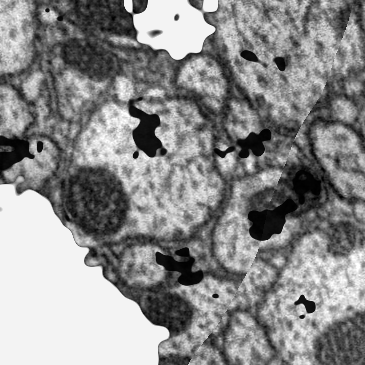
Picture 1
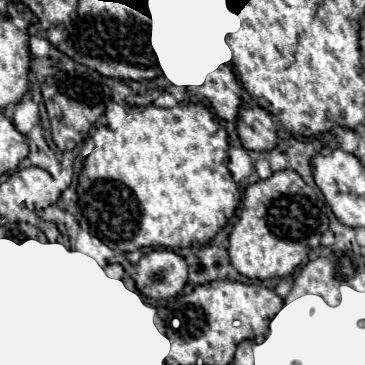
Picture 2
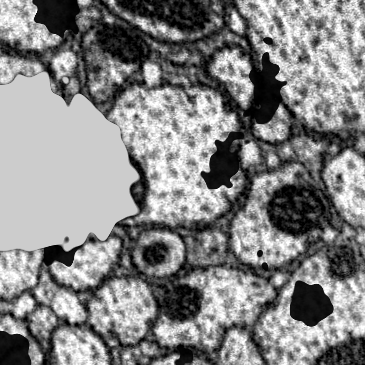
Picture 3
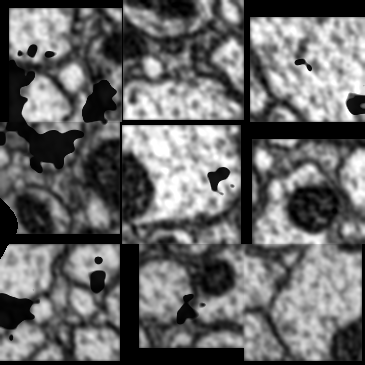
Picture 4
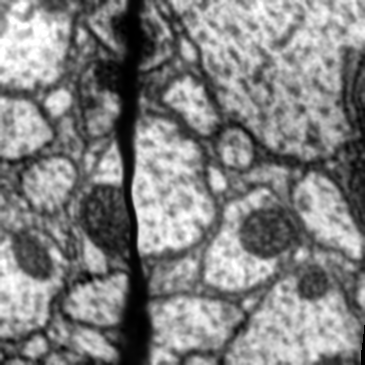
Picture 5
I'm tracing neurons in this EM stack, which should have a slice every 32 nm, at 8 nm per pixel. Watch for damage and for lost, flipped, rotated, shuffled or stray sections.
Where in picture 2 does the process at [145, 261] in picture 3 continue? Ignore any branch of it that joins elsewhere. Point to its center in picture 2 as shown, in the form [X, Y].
[162, 274]

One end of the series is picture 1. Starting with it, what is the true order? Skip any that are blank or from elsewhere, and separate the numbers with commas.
1, 2, 3, 5, 4

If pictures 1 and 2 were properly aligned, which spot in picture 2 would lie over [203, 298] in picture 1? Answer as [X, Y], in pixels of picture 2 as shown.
[219, 304]

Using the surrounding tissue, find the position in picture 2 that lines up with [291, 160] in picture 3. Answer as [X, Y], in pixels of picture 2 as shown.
[284, 168]

